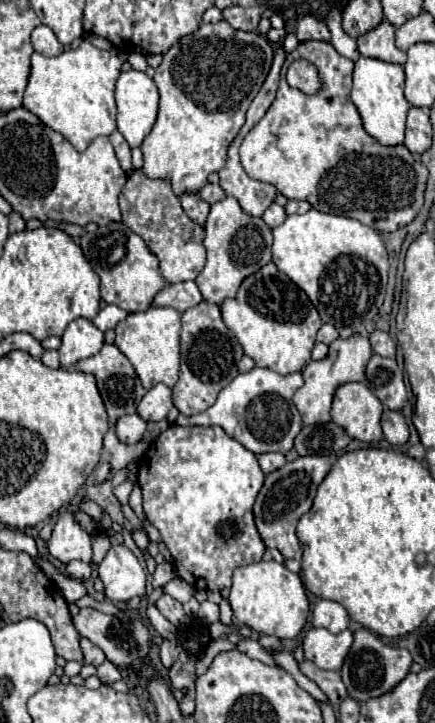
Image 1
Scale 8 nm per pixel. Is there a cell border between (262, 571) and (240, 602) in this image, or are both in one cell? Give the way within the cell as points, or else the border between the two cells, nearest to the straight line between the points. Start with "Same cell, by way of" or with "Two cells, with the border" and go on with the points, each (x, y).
Same cell, by way of (250, 587)

